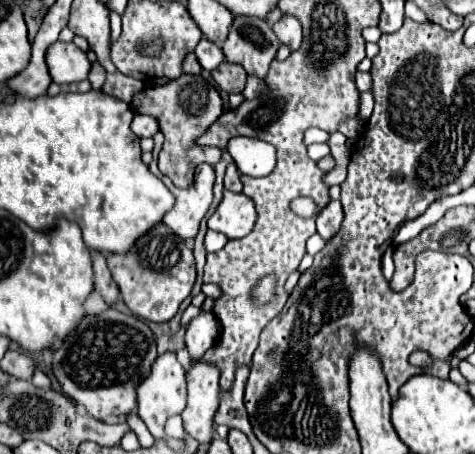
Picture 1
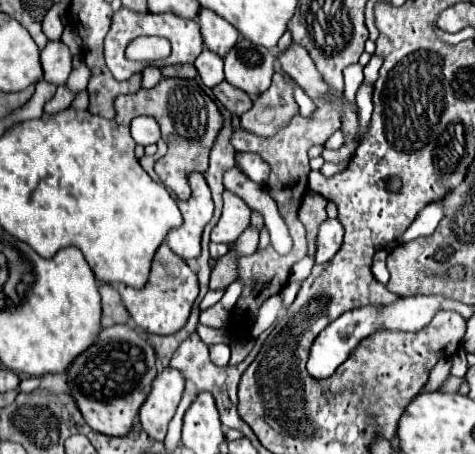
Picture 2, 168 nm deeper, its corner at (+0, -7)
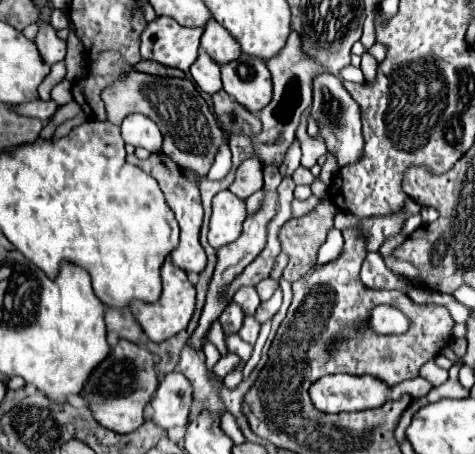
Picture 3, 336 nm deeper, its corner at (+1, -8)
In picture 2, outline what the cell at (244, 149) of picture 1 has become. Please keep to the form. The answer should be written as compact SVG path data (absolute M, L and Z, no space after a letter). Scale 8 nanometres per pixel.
M239 153L237 155L237 165L255 183L263 185L269 179L269 165L255 153Z

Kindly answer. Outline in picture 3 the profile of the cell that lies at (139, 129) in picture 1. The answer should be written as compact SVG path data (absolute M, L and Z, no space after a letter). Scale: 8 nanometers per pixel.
M130 114L122 122L122 138L126 144L142 146L148 152L160 152L162 148L162 134L156 122L144 114Z

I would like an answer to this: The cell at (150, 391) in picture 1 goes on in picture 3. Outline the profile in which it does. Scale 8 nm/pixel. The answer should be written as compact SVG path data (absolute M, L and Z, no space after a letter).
M170 372L160 382L150 406L152 406L152 422L164 430L172 426L188 424L192 404L192 386L180 372Z

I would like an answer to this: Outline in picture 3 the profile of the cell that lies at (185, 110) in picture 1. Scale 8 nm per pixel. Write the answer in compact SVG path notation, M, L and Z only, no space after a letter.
M130 70L124 80L118 80L104 90L102 100L106 104L108 120L116 126L120 126L122 120L134 112L152 118L164 136L162 152L170 156L176 164L196 172L198 176L208 174L218 146L226 138L206 100L200 96L198 88L188 78L162 78Z

